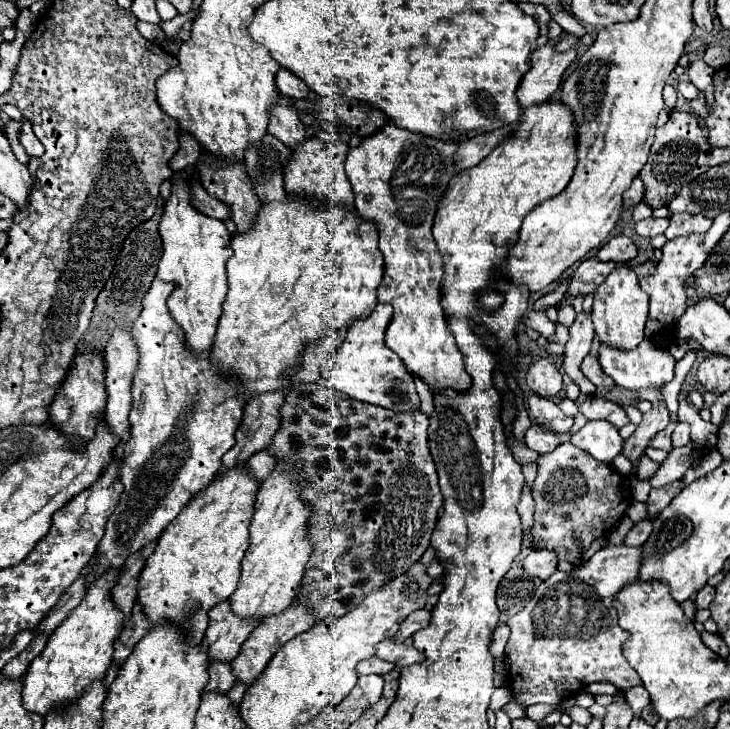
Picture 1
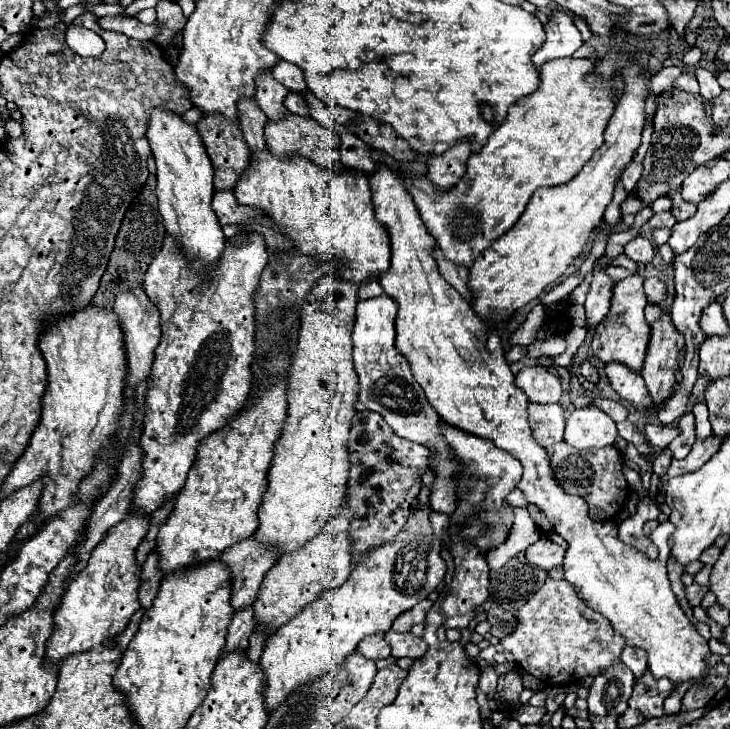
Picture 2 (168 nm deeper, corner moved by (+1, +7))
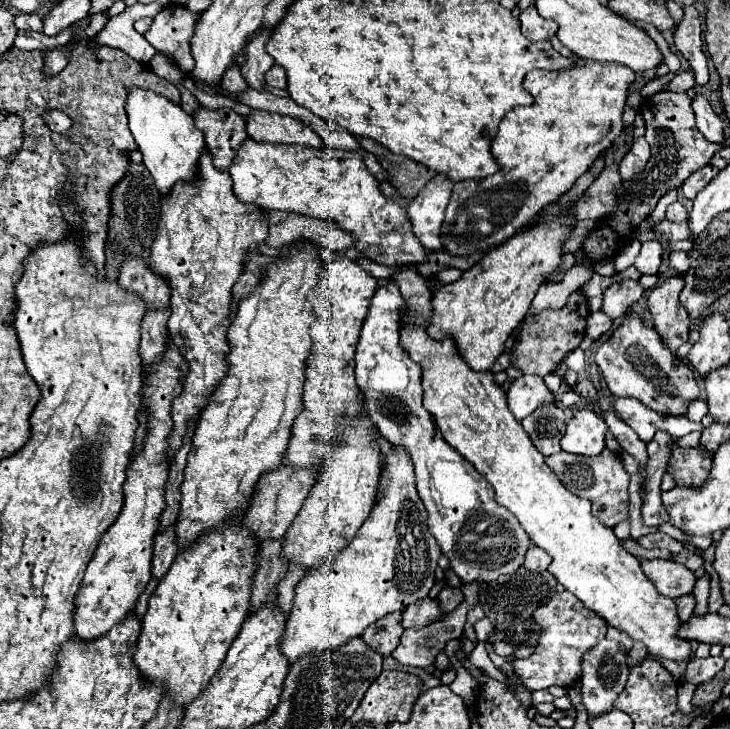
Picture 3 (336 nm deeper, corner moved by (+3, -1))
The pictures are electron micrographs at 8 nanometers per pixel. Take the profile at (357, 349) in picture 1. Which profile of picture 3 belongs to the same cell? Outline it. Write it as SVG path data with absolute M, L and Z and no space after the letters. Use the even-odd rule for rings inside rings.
M390 281L388 285L380 287L372 299L368 317L362 325L362 335L356 347L356 381L360 391L364 393L364 407L370 415L370 419L376 423L380 433L394 445L408 447L412 455L412 463L416 467L416 489L418 495L428 511L428 529L438 541L442 553L450 559L450 567L456 571L462 583L490 583L506 573L516 573L516 569L522 565L524 555L530 547L528 535L524 529L520 529L520 523L512 513L508 513L502 505L496 505L492 497L492 487L460 457L452 447L446 445L446 441L440 437L440 429L436 429L436 423L432 421L432 415L422 405L422 369L416 361L408 357L408 353L400 345L400 329L402 329L402 307L404 297L400 289ZM416 461L422 461L418 465Z

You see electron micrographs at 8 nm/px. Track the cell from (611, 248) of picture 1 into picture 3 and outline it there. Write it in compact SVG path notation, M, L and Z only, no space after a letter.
M646 241L642 243L642 249L640 249L640 255L636 257L636 269L642 273L642 275L656 275L658 273L658 267L662 263L662 245L660 241Z

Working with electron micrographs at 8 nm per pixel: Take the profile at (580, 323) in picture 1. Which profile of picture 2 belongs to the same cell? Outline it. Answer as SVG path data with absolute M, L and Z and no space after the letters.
M604 269L600 273L592 273L592 285L584 303L586 309L586 327L596 327L608 313L610 309L610 287L614 285L614 281L604 273Z

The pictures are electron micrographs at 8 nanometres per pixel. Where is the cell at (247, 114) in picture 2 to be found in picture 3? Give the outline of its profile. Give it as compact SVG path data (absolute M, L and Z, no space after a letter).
M234 63L234 65L230 65L230 67L228 67L228 71L224 73L222 87L230 91L232 99L236 97L236 93L242 93L242 91L248 87L248 83L246 83L246 81L244 81L244 77L240 75L240 67L238 67L236 63Z

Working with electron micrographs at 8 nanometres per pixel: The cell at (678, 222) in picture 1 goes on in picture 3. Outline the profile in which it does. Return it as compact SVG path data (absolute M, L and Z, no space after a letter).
M680 201L668 205L668 209L666 209L666 219L668 219L668 221L680 223L680 221L684 221L686 217L688 217L688 211L686 211L686 207L684 207Z

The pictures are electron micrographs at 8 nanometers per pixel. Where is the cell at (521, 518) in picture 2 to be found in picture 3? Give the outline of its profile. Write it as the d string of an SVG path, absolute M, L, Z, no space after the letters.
M462 585L462 593L464 593L462 605L456 611L448 613L444 619L422 629L406 629L398 649L392 651L392 657L402 665L414 667L432 665L436 655L446 647L446 643L462 635L466 613L478 599L478 585Z

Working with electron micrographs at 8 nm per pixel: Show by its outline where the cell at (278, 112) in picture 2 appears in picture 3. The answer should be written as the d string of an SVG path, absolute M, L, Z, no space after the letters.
M264 29L256 37L252 37L252 41L246 47L246 61L242 65L242 77L254 89L262 89L264 73L274 65L274 59L264 49L270 35L272 35L272 29Z

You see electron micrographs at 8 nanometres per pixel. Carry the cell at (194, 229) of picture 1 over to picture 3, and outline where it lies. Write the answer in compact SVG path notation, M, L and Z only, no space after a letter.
M128 89L126 115L132 137L142 153L144 165L160 189L160 195L166 195L176 181L192 181L204 149L204 133L194 125L194 119L180 105L148 89Z

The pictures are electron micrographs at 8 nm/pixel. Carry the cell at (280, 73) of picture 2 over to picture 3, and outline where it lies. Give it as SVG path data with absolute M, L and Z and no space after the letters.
M274 65L274 67L264 75L264 79L266 79L266 83L268 83L270 87L286 89L286 71L284 71L284 67L280 67L280 65Z

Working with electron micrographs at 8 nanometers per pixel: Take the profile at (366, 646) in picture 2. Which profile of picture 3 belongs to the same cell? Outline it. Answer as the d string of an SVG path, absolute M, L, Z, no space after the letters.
M402 611L398 613L390 613L388 617L382 617L380 621L376 621L374 625L368 625L368 629L364 631L364 641L368 645L372 645L372 649L378 649L380 655L388 657L400 643L402 637Z

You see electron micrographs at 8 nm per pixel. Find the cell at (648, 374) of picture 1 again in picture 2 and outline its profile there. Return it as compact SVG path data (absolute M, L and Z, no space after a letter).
M610 361L606 363L604 369L610 385L626 399L630 401L630 405L638 407L638 409L648 409L650 407L650 395L646 393L646 385L642 381L642 375L634 369L630 369L624 363L618 361Z

